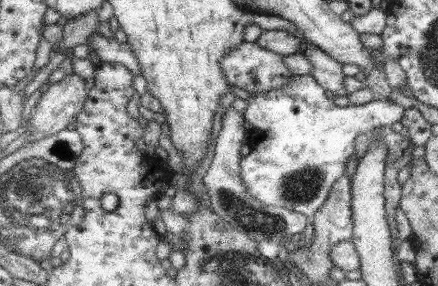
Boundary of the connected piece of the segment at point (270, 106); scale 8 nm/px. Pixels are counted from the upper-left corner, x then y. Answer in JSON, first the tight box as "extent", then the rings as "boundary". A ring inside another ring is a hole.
{"extent":[238,74,404,220],"boundary":[[[310,74],[292,76],[288,83],[278,89],[250,93],[246,108],[241,114],[243,120],[256,129],[257,142],[250,143],[250,151],[238,161],[239,173],[247,195],[263,207],[280,207],[304,215],[308,220],[324,204],[330,195],[332,185],[344,175],[346,159],[354,154],[352,139],[358,133],[369,134],[376,127],[390,126],[400,120],[404,113],[402,106],[384,98],[372,99],[361,105],[336,107],[326,99],[324,88]]]}

